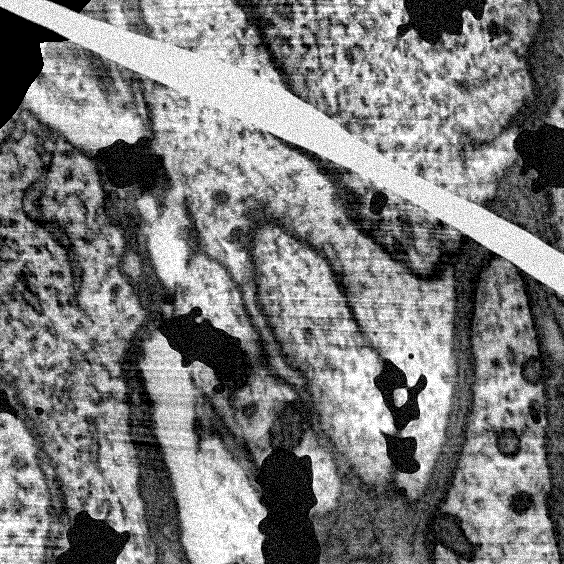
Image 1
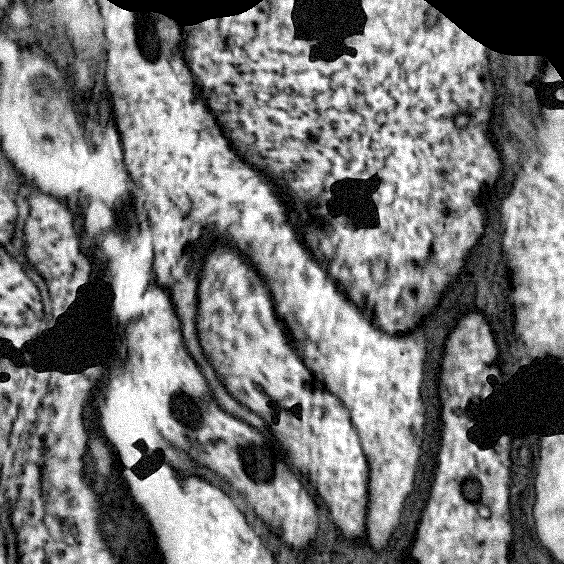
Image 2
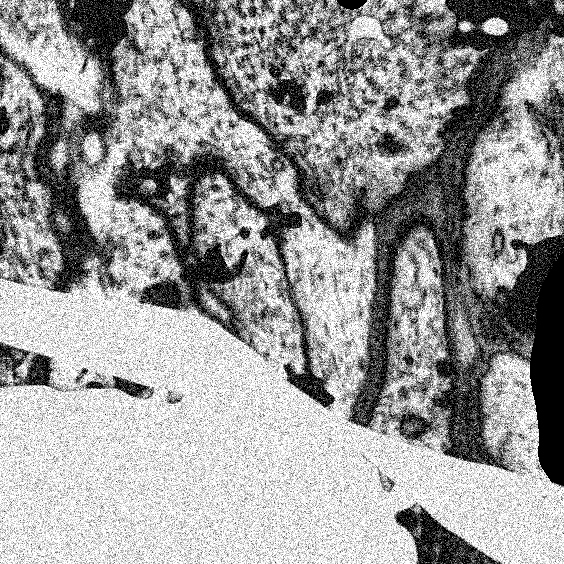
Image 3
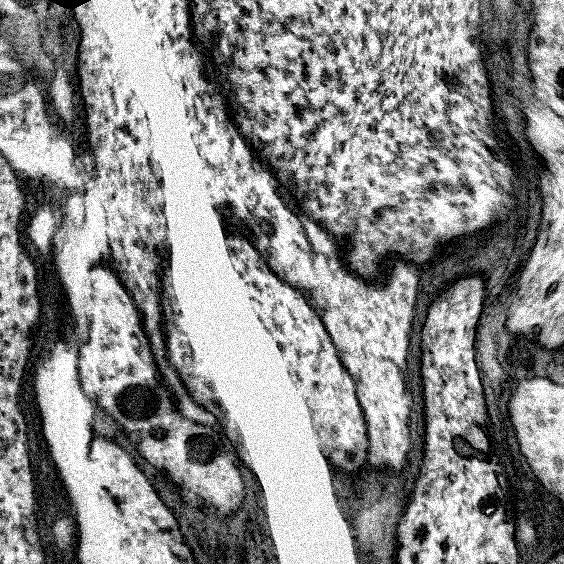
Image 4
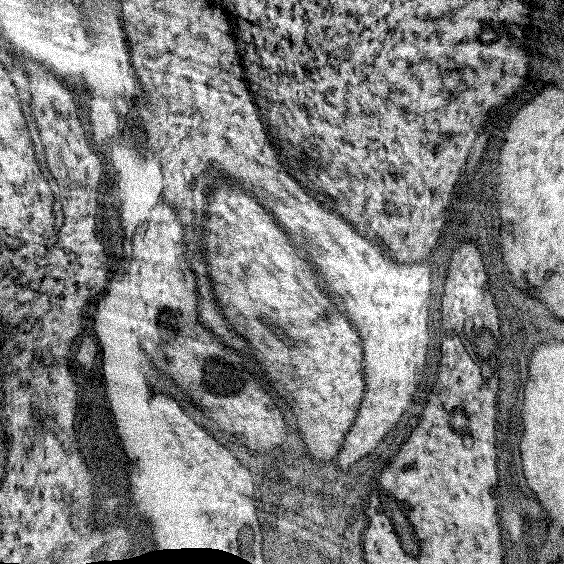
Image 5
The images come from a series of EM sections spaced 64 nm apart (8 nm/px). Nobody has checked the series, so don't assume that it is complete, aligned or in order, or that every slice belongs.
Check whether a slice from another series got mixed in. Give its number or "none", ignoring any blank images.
none

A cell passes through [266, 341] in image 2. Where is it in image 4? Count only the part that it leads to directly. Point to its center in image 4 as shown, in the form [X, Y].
[274, 323]

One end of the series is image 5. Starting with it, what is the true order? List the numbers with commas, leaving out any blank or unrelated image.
5, 2, 1, 3, 4

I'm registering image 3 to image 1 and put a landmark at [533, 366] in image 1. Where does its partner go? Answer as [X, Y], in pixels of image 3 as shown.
[445, 366]

